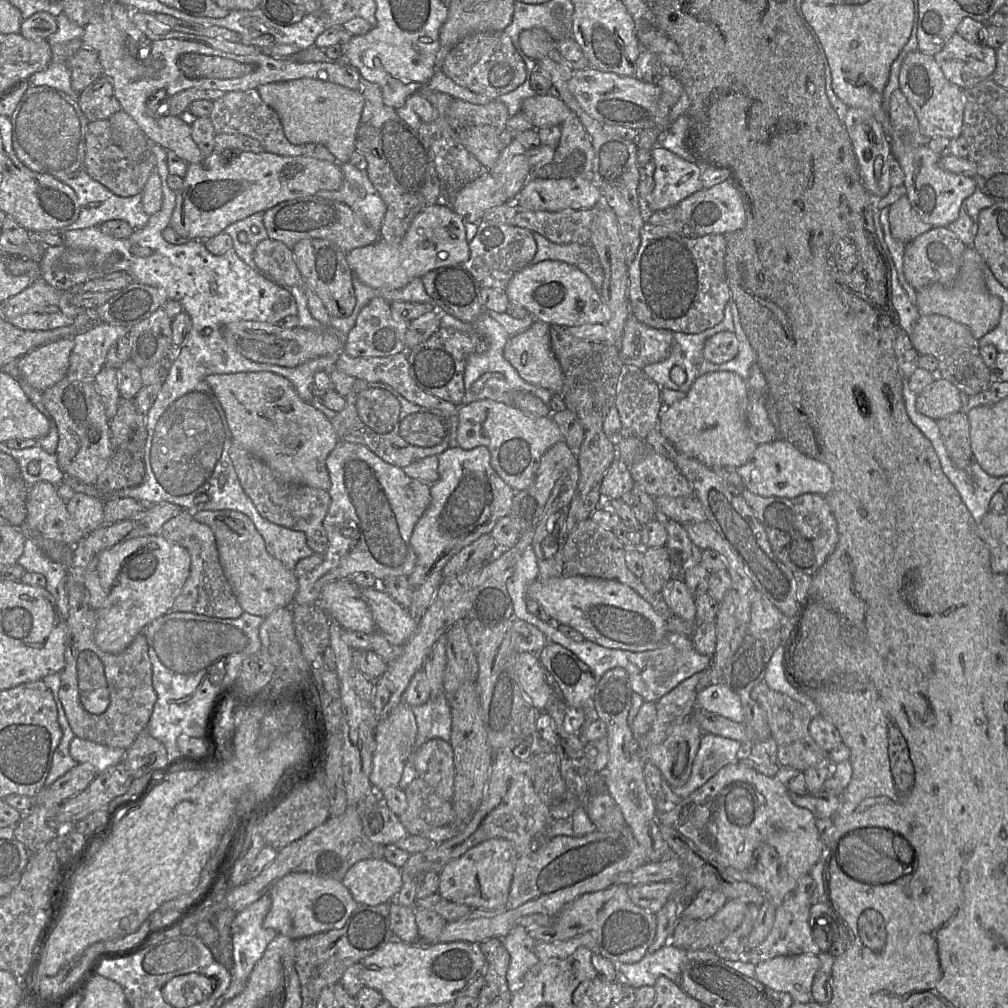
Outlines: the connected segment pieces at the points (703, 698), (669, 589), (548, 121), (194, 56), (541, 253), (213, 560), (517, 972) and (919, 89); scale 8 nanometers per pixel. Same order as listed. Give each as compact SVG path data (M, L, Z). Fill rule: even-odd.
M723 683L706 686L697 694L697 705L737 723L744 720L739 696Z
M671 578L662 588L660 595L670 608L672 615L695 624L696 607L694 597L688 590L684 580Z
M556 89L552 93L545 95L534 95L525 99L521 105L521 112L523 112L533 124L533 127L539 129L545 126L561 125L572 112L566 103L556 94Z
M198 53L182 54L177 65L181 72L191 79L217 78L234 79L243 77L256 68L253 64L244 64L213 55Z
M533 232L537 251L529 265L544 260L557 260L578 267L600 289L603 284L604 271L599 256L591 244L557 244L541 234Z
M182 511L163 525L159 535L183 546L191 556L190 575L172 611L190 612L222 619L236 619L244 613L226 578L220 563L215 535L208 525L197 521L192 513Z
M521 925L514 926L501 940L510 955L506 979L513 994L523 986L528 970L539 961L535 953L536 940L528 934L527 928Z
M919 50L909 52L900 68L899 89L914 110L920 132L927 139L945 137L953 140L961 135L964 115L964 92L949 82L931 55Z

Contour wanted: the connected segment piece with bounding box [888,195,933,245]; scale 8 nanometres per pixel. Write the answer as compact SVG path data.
M906 195L889 206L888 218L892 237L905 245L933 228L917 216Z

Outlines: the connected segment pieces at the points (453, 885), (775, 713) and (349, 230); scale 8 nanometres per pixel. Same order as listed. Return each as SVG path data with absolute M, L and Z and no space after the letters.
M503 838L486 840L449 861L439 873L437 893L444 899L474 909L497 910L508 901L518 854Z
M765 681L753 688L751 698L762 707L767 715L771 737L777 744L777 763L780 766L804 772L811 767L831 764L828 752L820 748L810 735L809 725L813 717L804 705L786 694L772 690Z
M317 195L285 201L268 209L264 212L263 223L270 239L284 243L291 250L304 239L325 239L348 254L353 249L374 244L380 238L380 232L376 232L349 206Z

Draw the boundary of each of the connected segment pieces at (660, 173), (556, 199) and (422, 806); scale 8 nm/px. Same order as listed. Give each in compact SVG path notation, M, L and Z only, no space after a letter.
M654 146L651 152L655 162L655 185L649 195L648 212L676 206L703 188L703 167L660 146Z
M531 177L515 198L529 210L556 212L590 209L602 203L599 188L582 178L544 179Z
M420 776L406 788L407 808L399 816L409 835L423 836L439 826L455 825L450 800L440 797Z

